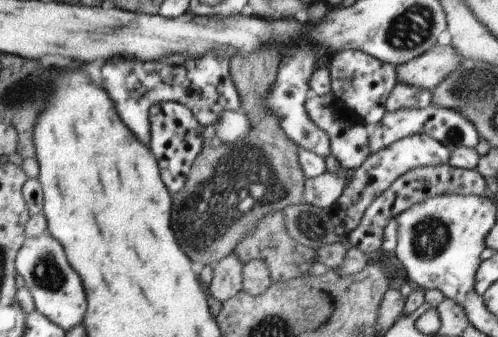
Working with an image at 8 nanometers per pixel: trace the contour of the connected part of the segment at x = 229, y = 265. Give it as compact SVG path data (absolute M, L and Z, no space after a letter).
M232 251L212 266L209 288L215 300L220 303L225 302L242 290L242 265L241 260Z

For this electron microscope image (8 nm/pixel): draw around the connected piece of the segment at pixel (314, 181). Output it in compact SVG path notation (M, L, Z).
M341 170L337 174L325 171L319 176L306 178L303 202L319 208L329 209L341 196L349 173Z

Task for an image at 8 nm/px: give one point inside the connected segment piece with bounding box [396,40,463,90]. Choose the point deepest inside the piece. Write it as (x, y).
(426, 71)

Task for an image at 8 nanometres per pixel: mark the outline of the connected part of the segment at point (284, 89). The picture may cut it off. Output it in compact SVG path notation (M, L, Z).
M293 44L293 46L284 48L275 80L273 80L267 96L263 98L263 106L269 114L273 114L279 120L283 132L298 145L298 148L304 148L327 158L331 155L330 138L310 119L305 107L307 98L311 95L308 84L311 72L315 71L315 62L319 58L317 52L319 52L319 48L315 44Z

